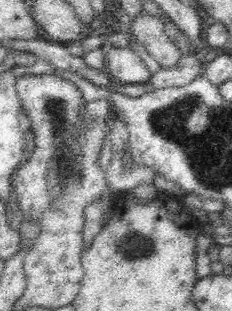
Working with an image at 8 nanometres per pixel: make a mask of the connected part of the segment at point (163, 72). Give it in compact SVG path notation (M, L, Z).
M193 52L189 54L189 56L181 57L177 61L177 64L173 66L159 67L159 69L152 74L149 82L151 82L156 89L187 86L187 84L191 84L195 78L201 76L200 68L202 63L201 52Z

